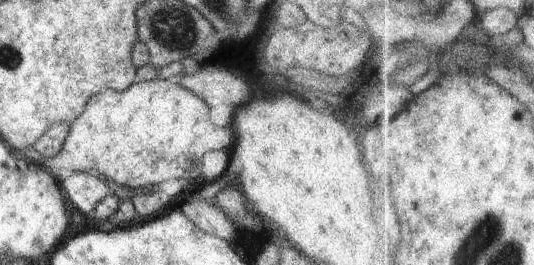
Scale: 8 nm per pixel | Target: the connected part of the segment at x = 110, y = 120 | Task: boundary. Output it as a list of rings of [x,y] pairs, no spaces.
[[[154,78],[136,82],[124,91],[107,89],[92,96],[81,116],[77,116],[70,124],[61,152],[53,157],[53,166],[73,172],[92,172],[121,186],[149,188],[152,184],[173,178],[192,178],[198,173],[206,152],[229,148],[233,140],[235,135],[231,125],[220,127],[211,123],[209,106],[199,96],[183,88],[176,79]]]

